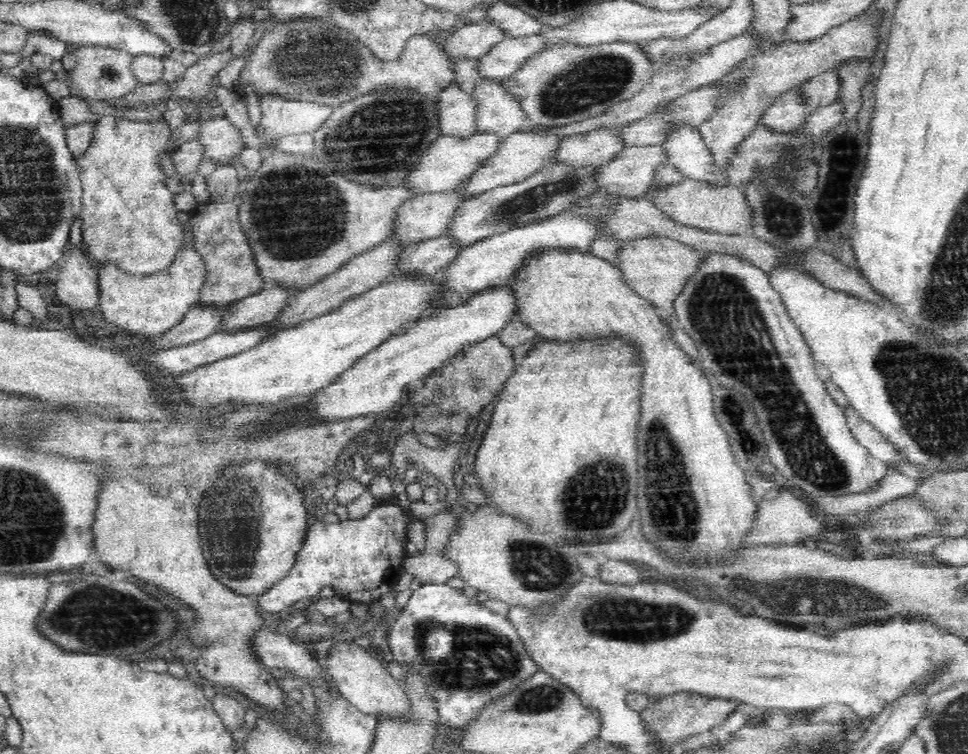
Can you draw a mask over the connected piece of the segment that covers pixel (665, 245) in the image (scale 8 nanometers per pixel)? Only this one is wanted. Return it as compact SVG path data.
M662 234L639 235L638 238L630 238L626 242L622 240L621 244L618 258L620 264L617 267L618 273L622 273L622 280L653 306L662 308L663 314L675 318L675 298L698 263L698 250Z

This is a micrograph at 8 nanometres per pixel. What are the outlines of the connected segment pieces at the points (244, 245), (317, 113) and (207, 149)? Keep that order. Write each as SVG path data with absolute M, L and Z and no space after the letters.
M209 201L202 206L196 206L189 213L190 220L185 224L189 246L200 254L206 269L195 304L222 310L236 300L260 292L265 284L258 274L258 267L254 264L254 253L250 250L250 243L239 224L238 204L234 201Z
M266 97L261 100L261 127L271 143L282 137L312 133L330 118L328 105Z
M214 116L212 120L200 122L198 137L194 141L202 146L202 156L218 165L233 164L245 147L240 131L225 117Z

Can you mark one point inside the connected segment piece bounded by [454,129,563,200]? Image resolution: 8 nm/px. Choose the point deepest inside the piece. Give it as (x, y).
(519, 155)

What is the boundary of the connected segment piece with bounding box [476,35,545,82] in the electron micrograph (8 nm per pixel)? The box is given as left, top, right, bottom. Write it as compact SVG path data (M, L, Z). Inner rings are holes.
M506 36L500 42L496 42L486 54L476 58L476 71L482 80L502 82L508 79L514 70L518 70L518 66L522 66L526 58L544 49L538 36Z

